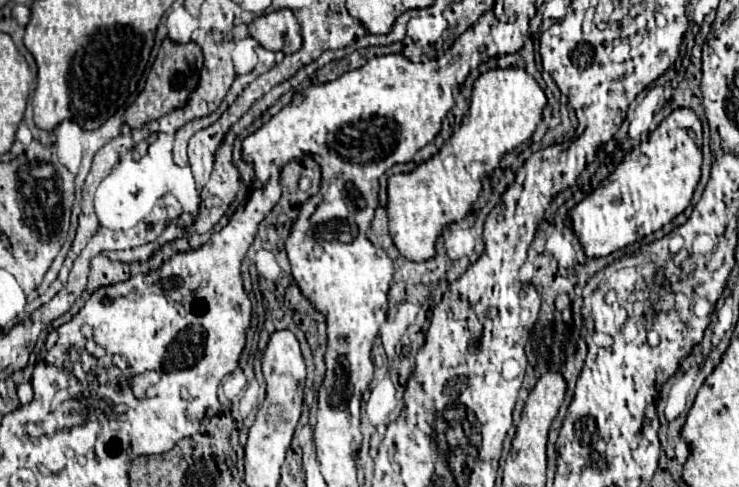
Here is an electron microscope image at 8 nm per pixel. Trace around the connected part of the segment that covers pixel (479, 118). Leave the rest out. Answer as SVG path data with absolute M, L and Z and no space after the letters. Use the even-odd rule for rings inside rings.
M494 69L486 75L480 75L472 89L470 99L470 111L464 123L454 131L450 141L444 143L444 147L428 161L424 161L418 169L412 173L400 173L392 175L388 179L388 221L390 221L390 235L394 239L394 245L398 247L400 255L404 255L410 261L422 263L434 257L434 245L438 237L442 235L444 227L452 223L460 223L472 209L472 205L478 201L480 195L480 177L474 179L470 167L474 163L482 165L482 173L490 173L498 167L502 157L516 149L518 145L526 143L536 127L542 121L542 111L546 107L546 95L542 87L536 83L532 75L528 75L524 69Z

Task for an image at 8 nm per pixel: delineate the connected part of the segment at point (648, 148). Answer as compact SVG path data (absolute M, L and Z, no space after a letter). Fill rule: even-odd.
M674 109L650 135L648 141L634 147L624 161L610 173L598 189L594 189L586 199L582 199L572 211L570 221L572 229L578 235L584 253L588 257L604 257L626 245L632 245L644 239L650 233L660 231L676 215L680 215L688 205L700 181L702 167L702 125L698 115L692 109Z

